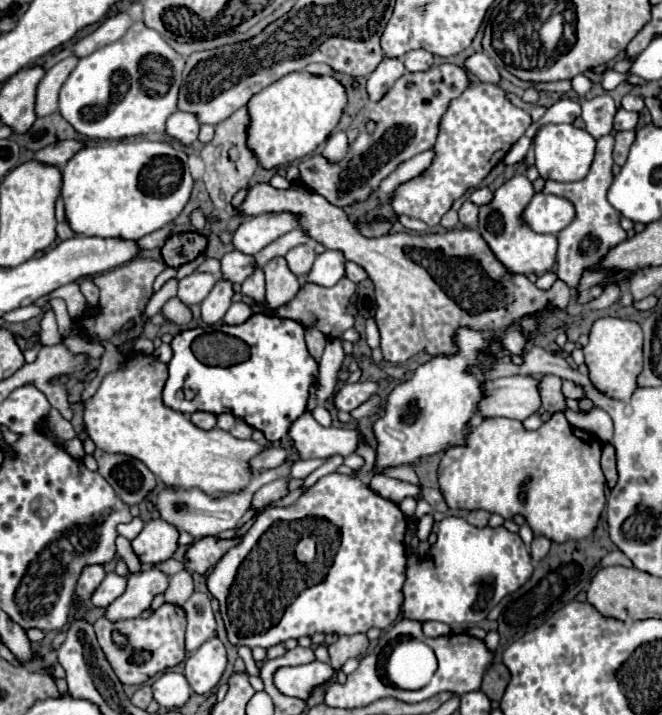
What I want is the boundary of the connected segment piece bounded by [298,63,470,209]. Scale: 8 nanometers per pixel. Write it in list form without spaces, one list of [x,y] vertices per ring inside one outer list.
[[[444,63],[422,73],[402,75],[368,111],[366,121],[374,121],[376,129],[360,131],[360,135],[348,145],[348,153],[342,161],[332,163],[322,153],[316,153],[298,163],[300,185],[322,195],[328,203],[340,209],[368,201],[378,191],[380,183],[404,161],[432,147],[444,107],[448,107],[448,101],[458,97],[468,85],[470,81],[466,71],[452,63]]]

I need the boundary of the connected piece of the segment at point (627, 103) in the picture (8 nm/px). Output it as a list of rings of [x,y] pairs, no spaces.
[[[624,95],[622,97],[622,107],[626,111],[642,111],[644,109],[644,99],[642,97],[634,97],[634,95]]]

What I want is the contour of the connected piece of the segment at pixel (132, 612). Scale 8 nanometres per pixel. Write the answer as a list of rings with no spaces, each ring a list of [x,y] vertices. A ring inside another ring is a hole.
[[[146,569],[142,573],[130,575],[126,591],[106,609],[106,617],[112,621],[140,617],[142,611],[150,609],[156,595],[168,589],[170,577],[160,569]]]

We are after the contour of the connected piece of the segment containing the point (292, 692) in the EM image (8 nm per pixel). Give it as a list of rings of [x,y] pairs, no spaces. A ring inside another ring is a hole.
[[[312,661],[298,667],[282,667],[274,675],[276,687],[290,697],[308,699],[314,687],[326,683],[334,675],[334,669],[328,663]]]

